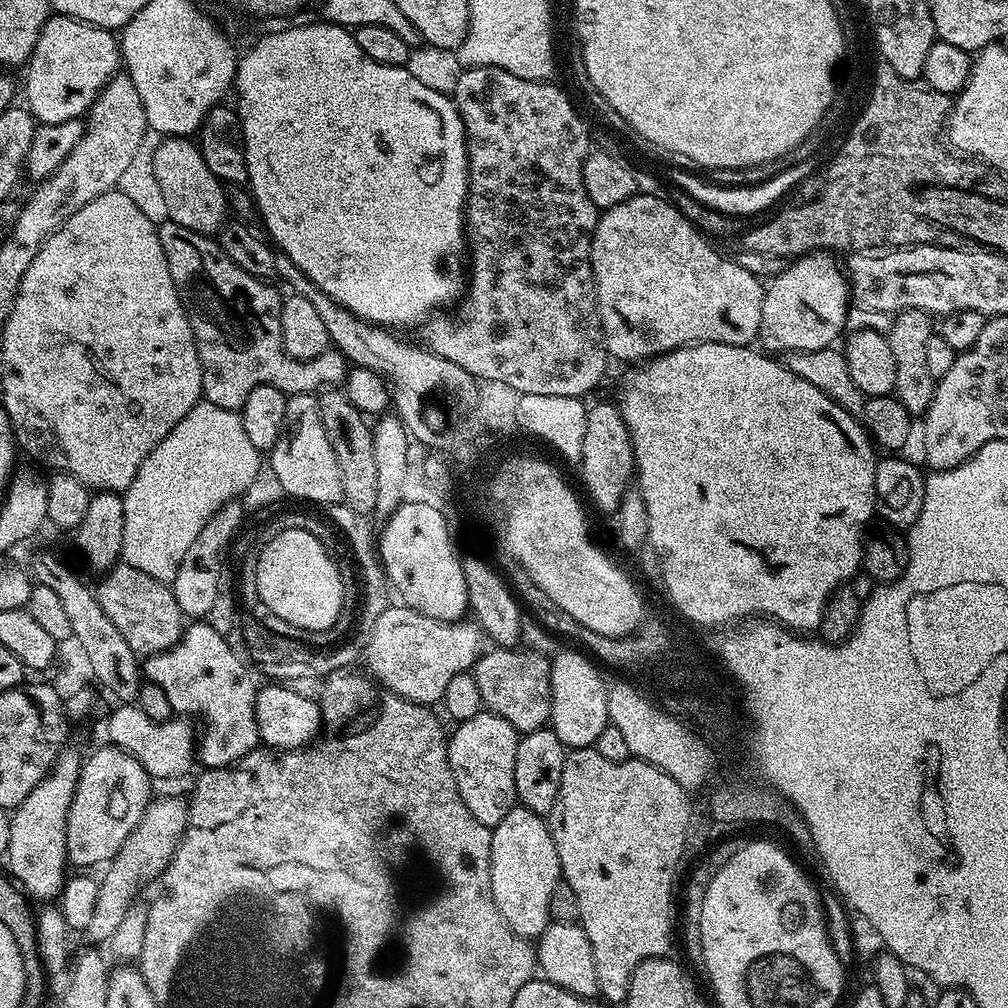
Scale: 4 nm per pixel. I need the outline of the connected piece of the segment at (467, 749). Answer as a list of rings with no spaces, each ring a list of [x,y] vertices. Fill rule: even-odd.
[[[482,710],[474,718],[461,720],[451,729],[447,737],[448,769],[454,774],[454,782],[466,810],[482,822],[482,826],[494,829],[512,808],[517,807],[515,790],[515,754],[521,740],[521,733],[516,731],[506,718]]]

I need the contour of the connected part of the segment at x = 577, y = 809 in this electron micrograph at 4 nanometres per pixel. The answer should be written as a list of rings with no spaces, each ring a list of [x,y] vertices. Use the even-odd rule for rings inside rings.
[[[595,747],[574,748],[565,755],[562,766],[561,784],[557,792],[556,803],[550,811],[550,827],[554,846],[558,850],[560,859],[560,874],[563,883],[574,890],[574,898],[578,898],[578,910],[580,919],[578,921],[586,930],[586,938],[590,938],[590,946],[594,950],[594,971],[598,973],[598,990],[605,1001],[612,1004],[623,1005],[628,998],[630,990],[630,978],[634,970],[644,960],[655,956],[668,956],[668,947],[672,944],[672,915],[678,912],[678,884],[676,888],[676,871],[680,868],[680,860],[685,859],[683,852],[684,843],[688,840],[688,822],[692,816],[693,809],[688,804],[689,793],[683,784],[674,782],[670,774],[666,774],[653,764],[647,764],[644,760],[629,758],[622,762],[610,762],[602,758],[602,754],[596,752]]]

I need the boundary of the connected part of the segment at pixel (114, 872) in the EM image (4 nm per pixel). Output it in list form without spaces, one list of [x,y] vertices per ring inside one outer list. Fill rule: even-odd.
[[[174,796],[153,799],[143,814],[138,826],[126,838],[121,850],[109,861],[104,870],[104,878],[100,880],[98,899],[94,904],[94,915],[86,930],[86,937],[92,942],[107,943],[112,939],[115,930],[122,924],[125,914],[132,906],[130,901],[138,890],[155,877],[161,877],[169,862],[176,853],[180,838],[188,824],[188,809],[185,799]]]

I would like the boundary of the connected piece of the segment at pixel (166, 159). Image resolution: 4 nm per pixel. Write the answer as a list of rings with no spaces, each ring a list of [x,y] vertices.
[[[169,136],[159,141],[161,144],[152,152],[152,176],[156,179],[156,188],[164,199],[167,219],[178,226],[186,226],[186,230],[194,230],[205,234],[219,233],[225,223],[230,209],[225,185],[214,174],[210,174],[210,166],[206,166],[206,158],[202,158],[199,147],[191,139],[183,136]]]

